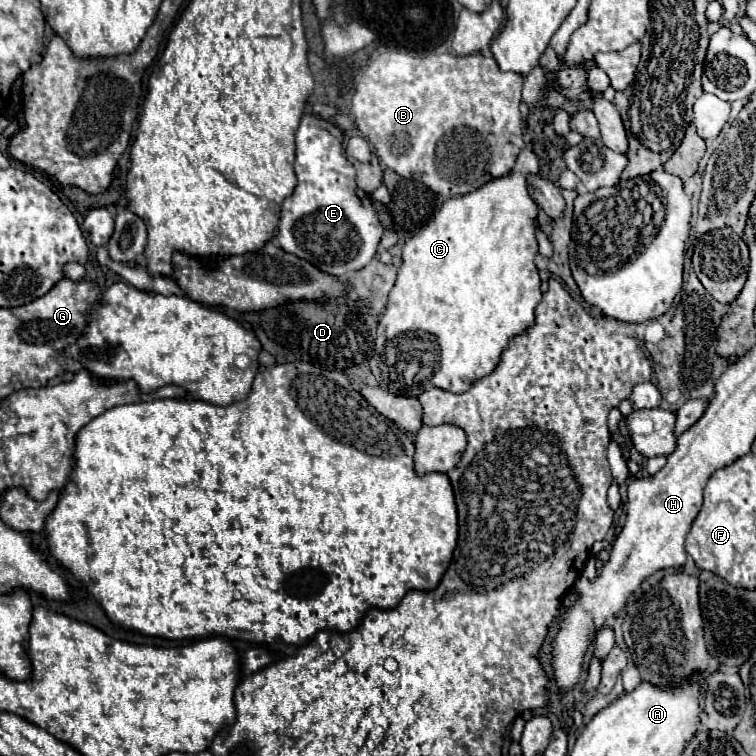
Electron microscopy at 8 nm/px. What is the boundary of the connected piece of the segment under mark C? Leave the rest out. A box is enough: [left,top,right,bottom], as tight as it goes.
[370,150,542,398]

